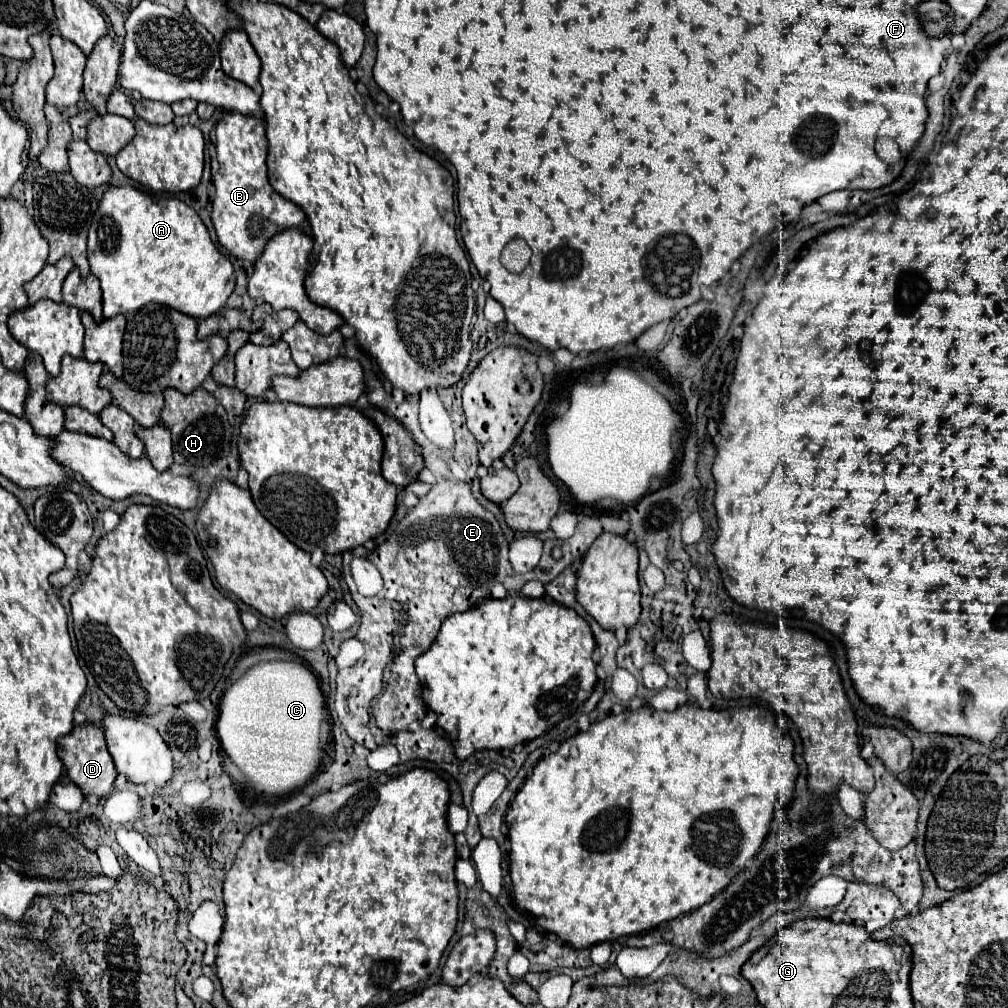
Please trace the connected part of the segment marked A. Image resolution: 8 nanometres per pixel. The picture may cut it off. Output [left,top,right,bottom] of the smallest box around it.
[89,186,235,320]

